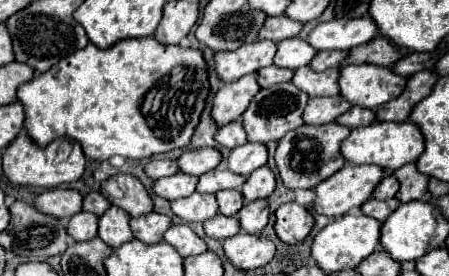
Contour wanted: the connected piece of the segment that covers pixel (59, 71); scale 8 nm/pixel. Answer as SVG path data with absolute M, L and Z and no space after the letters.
M123 39L109 49L99 49L89 43L85 49L71 53L47 73L33 77L17 89L17 99L25 111L25 129L35 145L47 147L57 137L75 139L85 157L107 161L113 155L125 159L147 159L157 153L185 147L193 135L199 115L209 95L207 65L203 55L195 49L181 49L179 45L159 45L149 39Z

